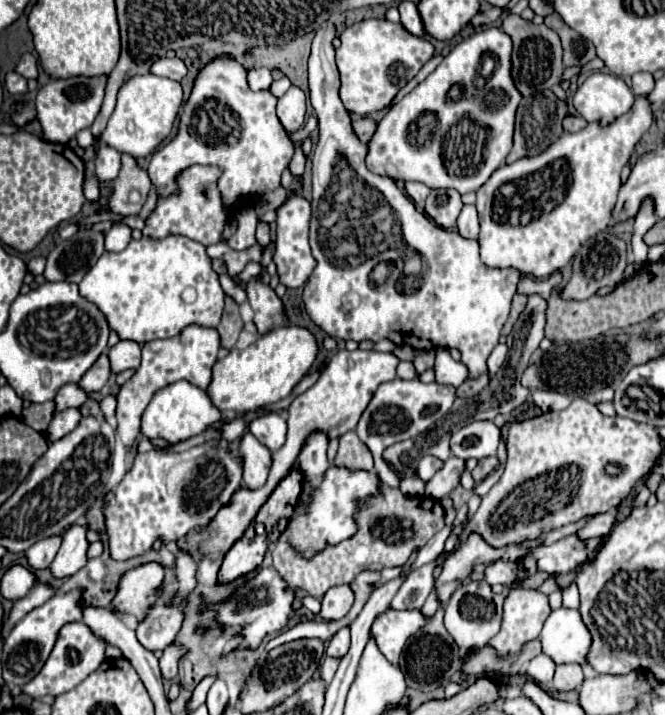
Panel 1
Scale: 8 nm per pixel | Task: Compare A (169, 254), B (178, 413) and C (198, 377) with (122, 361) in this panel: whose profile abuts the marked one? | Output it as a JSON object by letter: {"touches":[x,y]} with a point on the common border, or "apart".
{"A":{"touches":[132,340]},"B":"apart","C":{"touches":[141,357]}}

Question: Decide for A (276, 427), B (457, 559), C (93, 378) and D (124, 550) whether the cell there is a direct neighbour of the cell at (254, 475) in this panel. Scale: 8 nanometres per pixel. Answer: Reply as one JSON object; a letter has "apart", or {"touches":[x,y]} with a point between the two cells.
{"A":{"touches":[260,441]},"B":"apart","C":"apart","D":{"touches":[241,468]}}

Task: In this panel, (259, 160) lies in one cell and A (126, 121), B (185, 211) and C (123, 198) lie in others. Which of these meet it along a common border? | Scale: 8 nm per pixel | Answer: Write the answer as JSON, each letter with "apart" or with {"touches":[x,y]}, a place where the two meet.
{"A":{"touches":[159,146]},"B":{"touches":[215,184]},"C":{"touches":[149,179]}}

